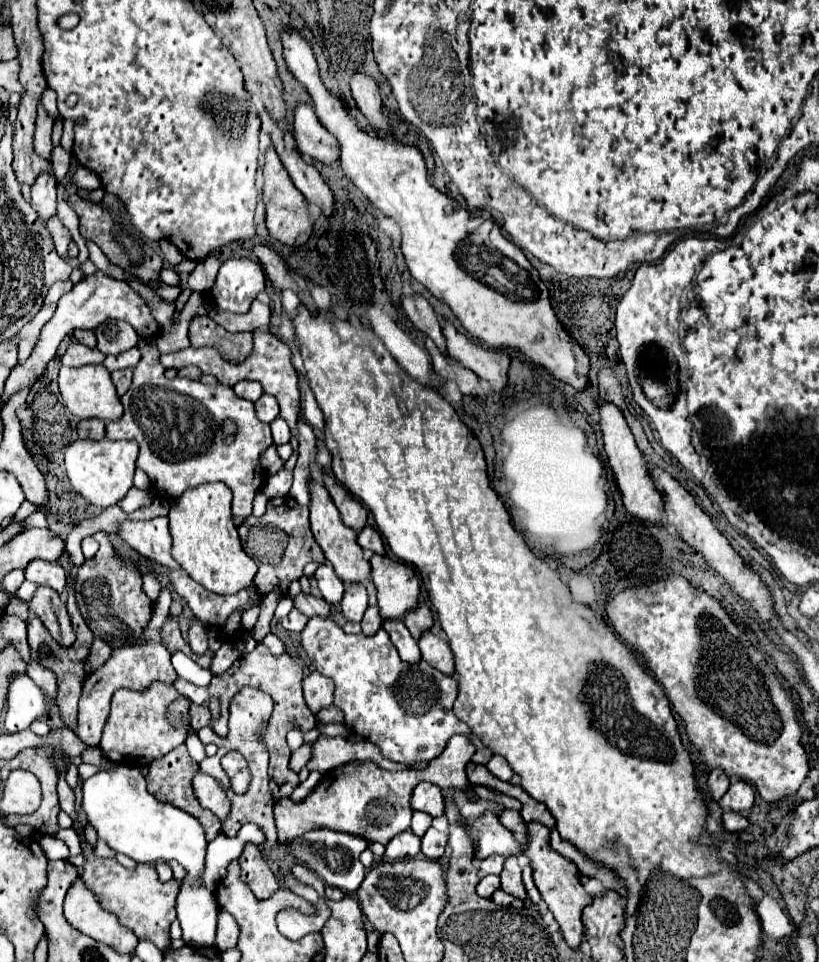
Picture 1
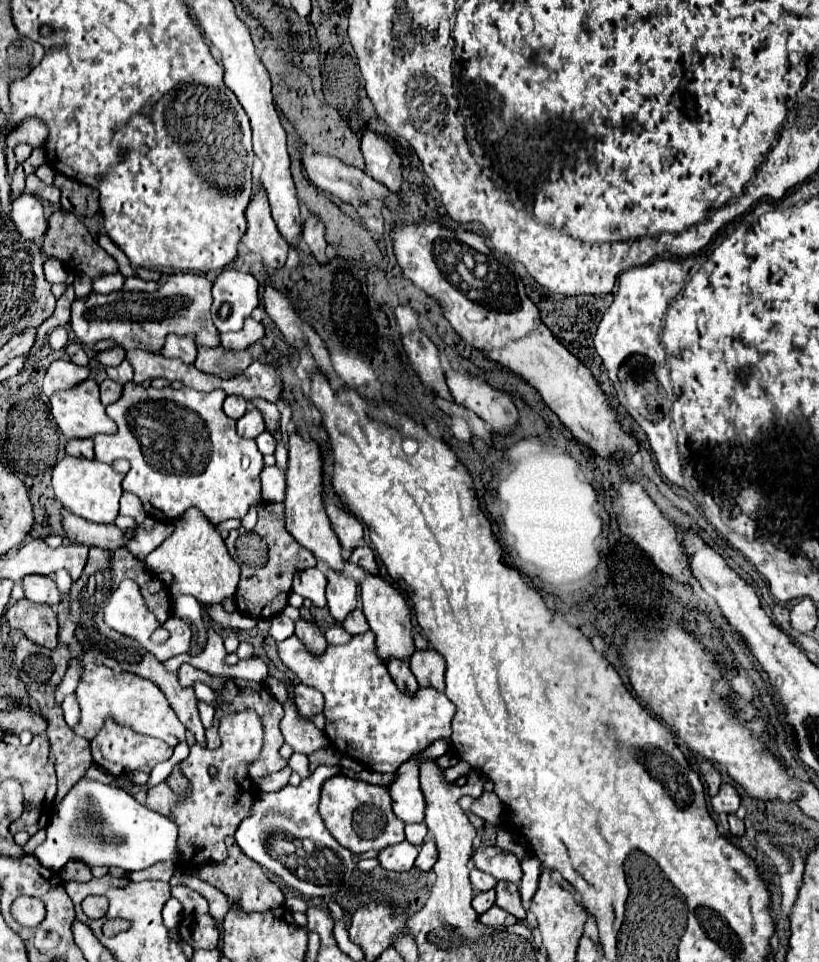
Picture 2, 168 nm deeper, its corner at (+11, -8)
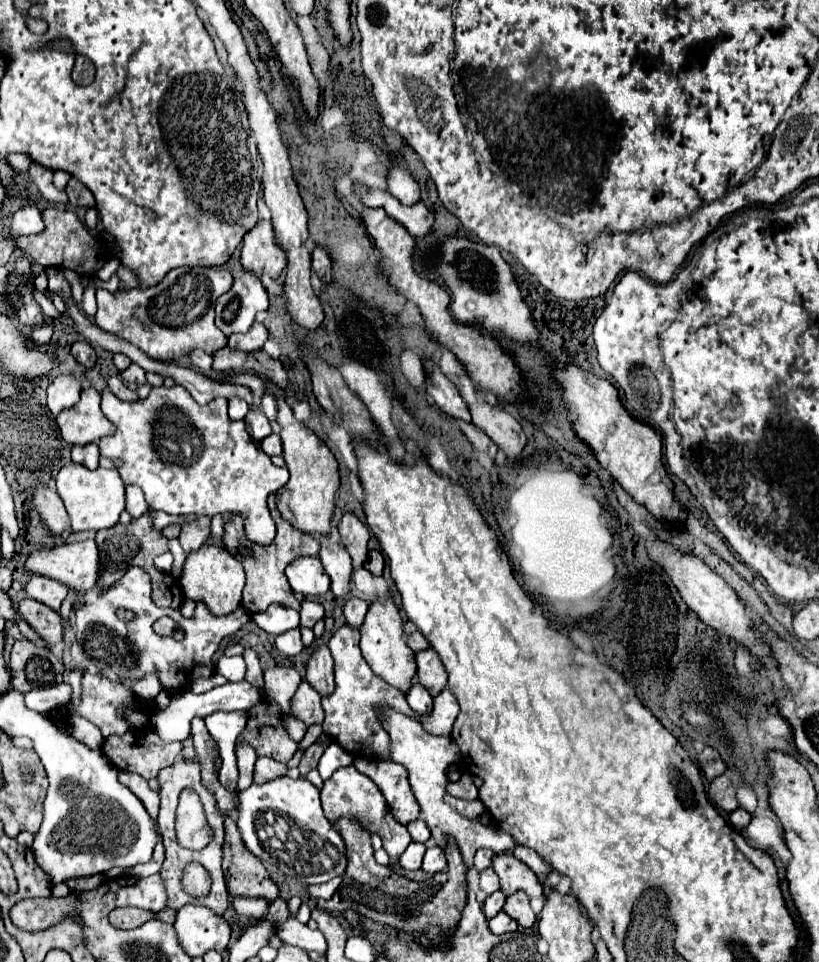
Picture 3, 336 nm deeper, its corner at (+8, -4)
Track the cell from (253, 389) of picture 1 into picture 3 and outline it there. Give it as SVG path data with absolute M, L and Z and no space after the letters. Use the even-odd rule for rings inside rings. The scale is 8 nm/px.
M234 397L234 399L228 401L228 413L230 413L230 419L232 419L232 421L244 419L248 411L250 411L250 407L248 407L246 401L242 401L242 399L238 399L238 397Z

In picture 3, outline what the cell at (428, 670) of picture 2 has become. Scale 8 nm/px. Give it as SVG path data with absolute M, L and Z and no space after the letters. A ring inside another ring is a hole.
M424 649L416 653L416 665L418 665L418 681L428 689L432 697L436 697L444 687L448 673L434 649Z

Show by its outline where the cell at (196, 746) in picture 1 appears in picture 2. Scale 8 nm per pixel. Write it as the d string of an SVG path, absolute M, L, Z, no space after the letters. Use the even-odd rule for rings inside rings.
M85 663L85 673L79 681L75 696L81 717L73 730L87 741L97 735L97 731L103 727L105 717L113 717L117 723L129 723L131 729L135 729L137 733L157 737L171 747L185 743L185 725L181 725L179 717L173 713L173 707L169 705L167 697L153 681L137 677L135 673L117 673L105 665Z

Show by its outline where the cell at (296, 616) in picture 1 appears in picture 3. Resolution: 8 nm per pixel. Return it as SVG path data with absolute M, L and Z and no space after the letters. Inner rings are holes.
M270 605L266 611L254 613L252 621L260 629L264 629L266 633L280 635L284 631L296 629L300 617L298 617L298 611L294 611L294 609L288 609L288 607L282 607L282 605Z

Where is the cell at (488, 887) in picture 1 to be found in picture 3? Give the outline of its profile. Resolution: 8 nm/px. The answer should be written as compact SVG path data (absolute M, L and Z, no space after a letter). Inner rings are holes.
M502 891L492 893L492 895L486 899L486 903L484 903L484 913L486 913L486 917L488 917L488 919L496 917L496 913L500 913L500 911L502 911L504 901L506 901L506 895L504 895Z

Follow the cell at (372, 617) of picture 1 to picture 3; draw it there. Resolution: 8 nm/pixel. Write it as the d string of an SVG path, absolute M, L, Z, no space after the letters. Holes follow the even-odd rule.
M350 597L344 605L344 617L346 617L346 623L350 627L360 627L360 623L364 621L366 617L366 611L368 611L368 603L364 599L358 599L358 597Z

